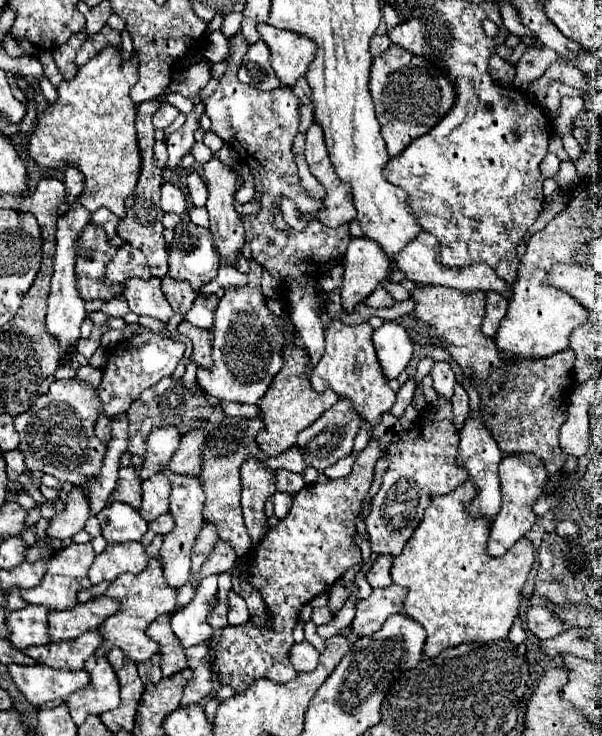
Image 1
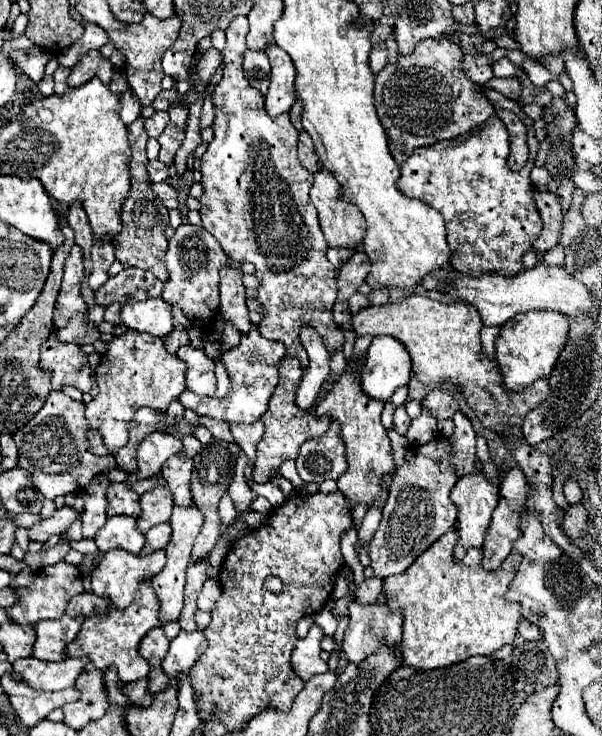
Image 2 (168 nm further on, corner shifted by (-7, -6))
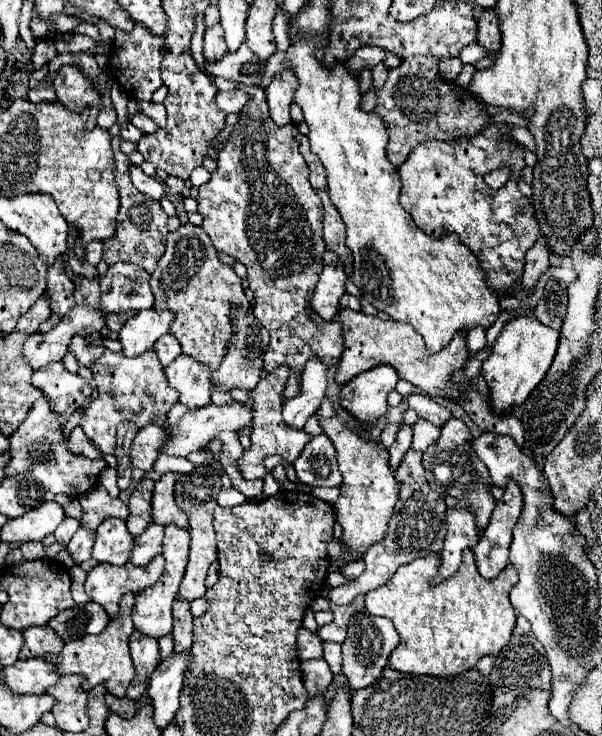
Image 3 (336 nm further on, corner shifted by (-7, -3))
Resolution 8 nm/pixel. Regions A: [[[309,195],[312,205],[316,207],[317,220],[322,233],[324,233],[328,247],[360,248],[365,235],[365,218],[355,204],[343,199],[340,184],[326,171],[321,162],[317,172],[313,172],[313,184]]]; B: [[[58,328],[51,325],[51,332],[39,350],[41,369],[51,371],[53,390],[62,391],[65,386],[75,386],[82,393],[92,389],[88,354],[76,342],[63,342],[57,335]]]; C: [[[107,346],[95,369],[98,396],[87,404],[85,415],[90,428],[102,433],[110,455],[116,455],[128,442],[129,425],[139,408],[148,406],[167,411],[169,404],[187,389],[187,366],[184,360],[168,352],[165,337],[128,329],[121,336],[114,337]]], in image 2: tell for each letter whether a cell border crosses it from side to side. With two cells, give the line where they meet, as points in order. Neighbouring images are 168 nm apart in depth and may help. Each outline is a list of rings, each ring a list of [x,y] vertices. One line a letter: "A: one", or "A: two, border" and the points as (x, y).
A: one
B: one
C: one

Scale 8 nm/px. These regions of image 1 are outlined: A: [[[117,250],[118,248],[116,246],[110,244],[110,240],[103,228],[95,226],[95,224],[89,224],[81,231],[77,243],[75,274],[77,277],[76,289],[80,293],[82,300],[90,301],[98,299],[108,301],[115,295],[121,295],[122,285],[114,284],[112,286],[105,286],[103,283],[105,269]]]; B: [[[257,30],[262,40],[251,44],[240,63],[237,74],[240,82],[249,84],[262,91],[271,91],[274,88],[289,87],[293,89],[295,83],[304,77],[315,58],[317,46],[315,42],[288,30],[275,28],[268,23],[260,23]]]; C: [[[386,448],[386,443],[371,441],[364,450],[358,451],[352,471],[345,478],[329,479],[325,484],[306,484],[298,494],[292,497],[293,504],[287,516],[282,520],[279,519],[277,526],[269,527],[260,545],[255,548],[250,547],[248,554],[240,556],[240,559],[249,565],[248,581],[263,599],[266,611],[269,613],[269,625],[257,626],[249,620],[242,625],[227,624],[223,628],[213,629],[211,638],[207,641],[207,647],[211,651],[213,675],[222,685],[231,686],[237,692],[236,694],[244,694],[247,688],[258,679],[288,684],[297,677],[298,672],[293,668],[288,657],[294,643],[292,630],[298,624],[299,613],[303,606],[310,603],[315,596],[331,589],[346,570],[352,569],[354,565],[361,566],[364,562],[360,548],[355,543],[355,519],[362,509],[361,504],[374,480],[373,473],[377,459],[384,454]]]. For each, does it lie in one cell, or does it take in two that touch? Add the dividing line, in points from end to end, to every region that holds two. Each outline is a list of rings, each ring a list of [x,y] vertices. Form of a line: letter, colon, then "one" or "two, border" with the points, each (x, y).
A: one
B: two, border (262, 40), (268, 47), (268, 64), (281, 86)
C: one

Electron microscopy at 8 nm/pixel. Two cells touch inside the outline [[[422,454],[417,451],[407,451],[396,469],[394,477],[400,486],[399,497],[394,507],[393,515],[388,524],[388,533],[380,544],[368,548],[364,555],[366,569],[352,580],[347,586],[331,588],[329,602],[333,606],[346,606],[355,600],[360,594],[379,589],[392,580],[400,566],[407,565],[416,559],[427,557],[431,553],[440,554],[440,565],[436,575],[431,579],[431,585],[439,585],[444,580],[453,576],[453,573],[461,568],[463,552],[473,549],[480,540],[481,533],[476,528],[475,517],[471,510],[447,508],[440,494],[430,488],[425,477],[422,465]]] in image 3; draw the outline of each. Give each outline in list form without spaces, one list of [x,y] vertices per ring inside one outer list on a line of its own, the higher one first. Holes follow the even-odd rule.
[[[407,451],[396,469],[394,477],[400,486],[399,497],[394,507],[393,515],[388,524],[388,533],[380,544],[368,548],[364,555],[366,569],[364,572],[352,580],[347,586],[331,588],[329,592],[329,602],[333,606],[346,606],[355,600],[360,594],[379,589],[392,580],[400,566],[407,565],[416,559],[427,557],[431,553],[441,554],[444,537],[447,535],[445,525],[446,505],[443,503],[440,494],[430,488],[425,477],[424,466],[422,465],[422,454],[417,451]]]
[[[447,508],[445,525],[447,535],[444,537],[440,554],[440,565],[436,575],[431,579],[431,585],[434,586],[449,579],[461,568],[464,550],[473,549],[481,536],[471,510]]]

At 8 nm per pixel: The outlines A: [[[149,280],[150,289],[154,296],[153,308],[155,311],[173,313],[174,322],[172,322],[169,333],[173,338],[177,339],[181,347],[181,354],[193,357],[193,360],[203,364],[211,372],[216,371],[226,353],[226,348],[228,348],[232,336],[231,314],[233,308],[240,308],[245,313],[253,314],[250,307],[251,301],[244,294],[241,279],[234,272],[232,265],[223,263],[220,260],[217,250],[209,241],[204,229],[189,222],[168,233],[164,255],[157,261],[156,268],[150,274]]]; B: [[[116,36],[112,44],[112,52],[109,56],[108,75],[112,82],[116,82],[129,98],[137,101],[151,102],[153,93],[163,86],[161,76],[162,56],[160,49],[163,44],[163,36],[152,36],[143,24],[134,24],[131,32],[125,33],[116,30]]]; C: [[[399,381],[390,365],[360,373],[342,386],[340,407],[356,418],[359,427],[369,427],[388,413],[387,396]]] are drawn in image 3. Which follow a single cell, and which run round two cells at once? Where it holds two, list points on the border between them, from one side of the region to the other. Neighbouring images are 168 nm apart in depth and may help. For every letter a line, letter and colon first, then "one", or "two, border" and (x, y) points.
A: one
B: one
C: one

